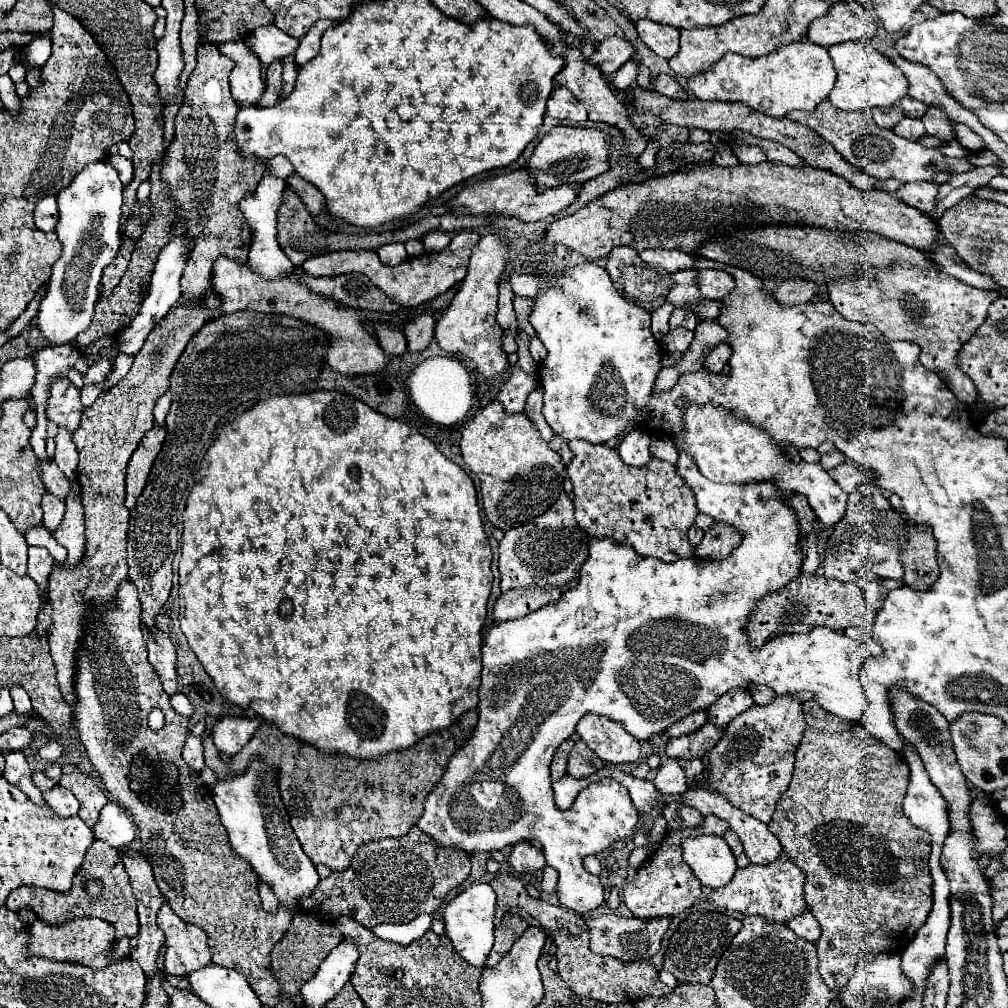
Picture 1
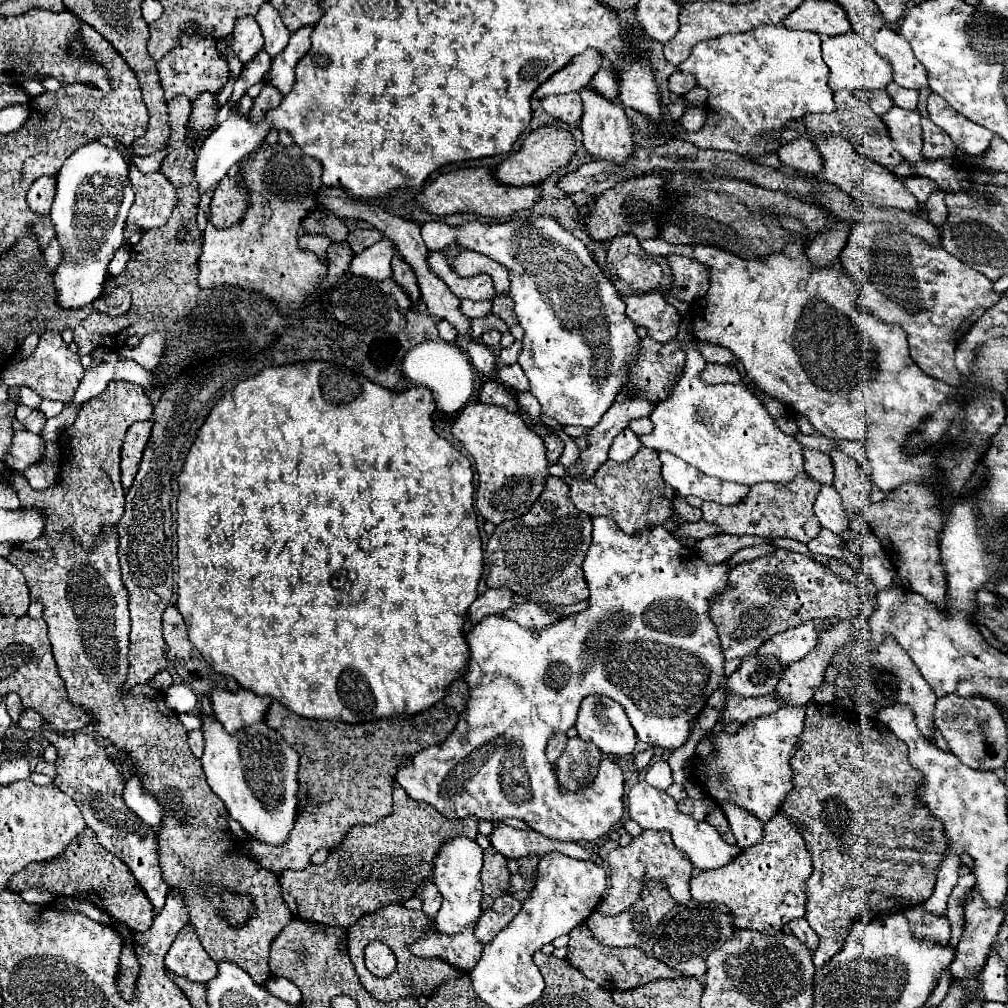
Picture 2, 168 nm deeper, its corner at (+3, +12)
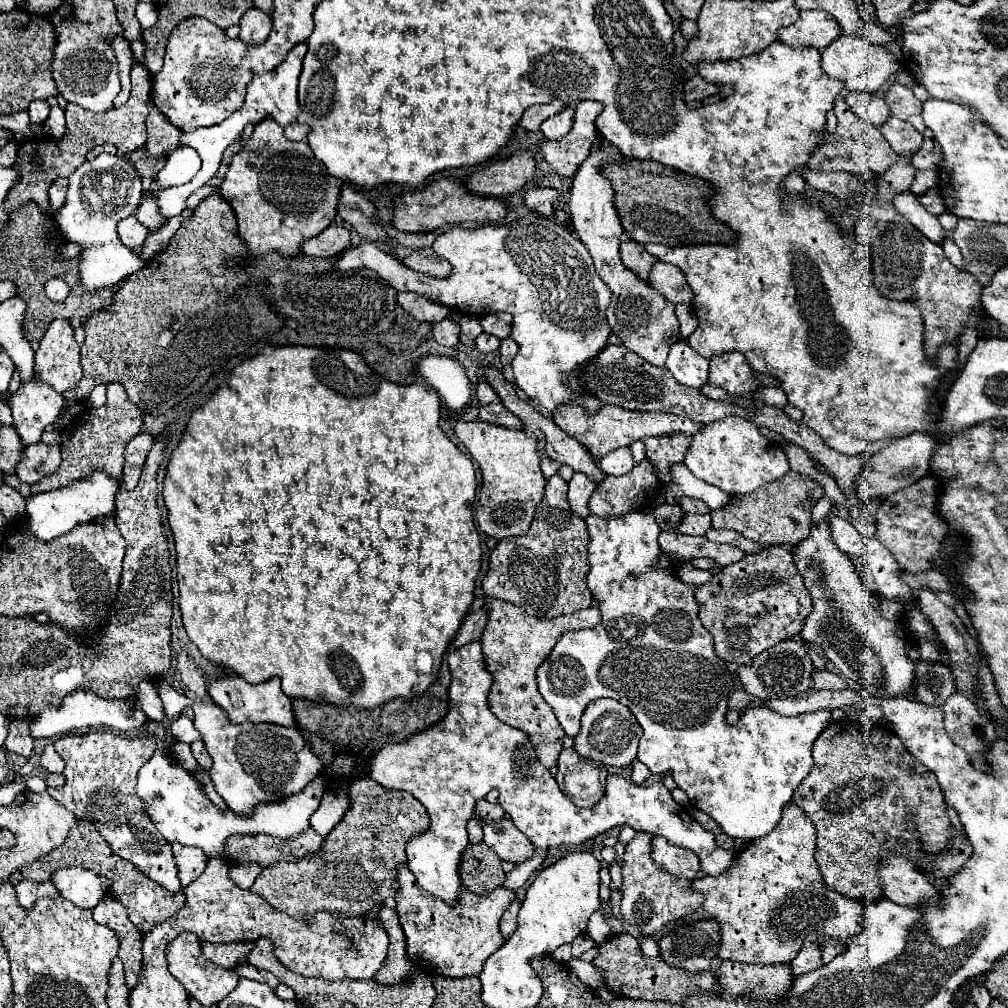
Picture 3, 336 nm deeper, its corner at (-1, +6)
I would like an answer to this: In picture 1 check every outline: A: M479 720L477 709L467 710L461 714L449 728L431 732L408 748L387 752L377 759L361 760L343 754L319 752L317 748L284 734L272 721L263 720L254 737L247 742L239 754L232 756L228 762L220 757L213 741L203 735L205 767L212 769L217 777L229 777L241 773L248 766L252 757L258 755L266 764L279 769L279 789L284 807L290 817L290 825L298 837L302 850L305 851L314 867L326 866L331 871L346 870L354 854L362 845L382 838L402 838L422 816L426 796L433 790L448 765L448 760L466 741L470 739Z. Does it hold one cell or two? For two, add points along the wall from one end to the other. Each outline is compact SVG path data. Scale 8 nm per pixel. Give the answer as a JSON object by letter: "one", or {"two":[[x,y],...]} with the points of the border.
{"A":"one"}

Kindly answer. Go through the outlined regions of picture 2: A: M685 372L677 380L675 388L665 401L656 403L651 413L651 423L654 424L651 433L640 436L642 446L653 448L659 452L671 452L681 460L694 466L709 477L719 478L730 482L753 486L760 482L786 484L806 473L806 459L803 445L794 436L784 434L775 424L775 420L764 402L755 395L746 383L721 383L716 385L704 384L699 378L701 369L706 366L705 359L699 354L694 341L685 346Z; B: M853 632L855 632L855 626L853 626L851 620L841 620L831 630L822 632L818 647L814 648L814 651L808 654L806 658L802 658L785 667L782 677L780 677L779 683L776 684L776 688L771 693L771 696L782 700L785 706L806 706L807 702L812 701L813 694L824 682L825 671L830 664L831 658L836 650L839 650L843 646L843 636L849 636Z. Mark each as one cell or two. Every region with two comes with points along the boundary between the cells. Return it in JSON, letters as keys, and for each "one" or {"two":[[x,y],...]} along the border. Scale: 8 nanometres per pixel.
{"A":"one","B":"one"}

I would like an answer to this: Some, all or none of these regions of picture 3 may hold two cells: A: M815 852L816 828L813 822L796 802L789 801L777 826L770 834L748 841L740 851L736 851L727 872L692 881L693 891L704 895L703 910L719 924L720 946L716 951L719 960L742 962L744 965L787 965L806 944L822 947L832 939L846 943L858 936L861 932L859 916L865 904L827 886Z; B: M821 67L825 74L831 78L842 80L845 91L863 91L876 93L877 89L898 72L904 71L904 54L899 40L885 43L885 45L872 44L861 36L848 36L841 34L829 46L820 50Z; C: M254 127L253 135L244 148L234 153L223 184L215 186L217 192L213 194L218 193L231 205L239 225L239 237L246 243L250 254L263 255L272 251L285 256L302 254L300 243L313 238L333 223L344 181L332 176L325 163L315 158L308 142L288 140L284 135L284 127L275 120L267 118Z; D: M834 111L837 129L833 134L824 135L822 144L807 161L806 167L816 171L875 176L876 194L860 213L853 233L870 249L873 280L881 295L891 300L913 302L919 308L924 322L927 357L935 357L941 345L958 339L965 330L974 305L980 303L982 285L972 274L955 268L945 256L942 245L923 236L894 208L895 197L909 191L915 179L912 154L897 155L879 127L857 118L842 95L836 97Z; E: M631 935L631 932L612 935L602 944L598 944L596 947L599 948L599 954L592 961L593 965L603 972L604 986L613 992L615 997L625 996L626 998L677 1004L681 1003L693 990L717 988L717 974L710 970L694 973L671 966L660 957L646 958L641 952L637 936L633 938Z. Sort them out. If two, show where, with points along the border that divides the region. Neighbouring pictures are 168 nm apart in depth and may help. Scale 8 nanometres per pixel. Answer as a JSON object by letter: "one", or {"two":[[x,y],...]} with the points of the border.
{"A":"one","B":"one","C":"one","D":{"two":[[898,155],[890,165],[874,175]]},"E":"one"}

